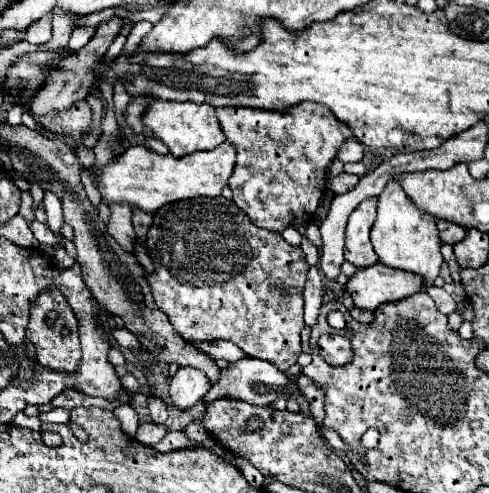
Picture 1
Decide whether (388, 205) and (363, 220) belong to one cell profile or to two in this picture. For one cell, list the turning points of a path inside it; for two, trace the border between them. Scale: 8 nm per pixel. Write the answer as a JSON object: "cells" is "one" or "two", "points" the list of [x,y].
{"cells":"two","points":[[378,197],[378,210],[376,220],[370,231],[370,239],[373,248],[377,253],[378,261]]}

